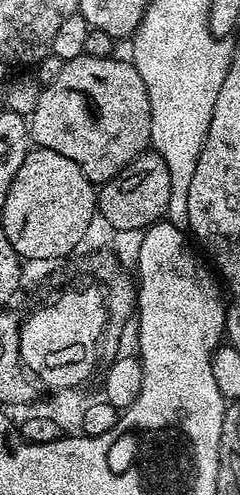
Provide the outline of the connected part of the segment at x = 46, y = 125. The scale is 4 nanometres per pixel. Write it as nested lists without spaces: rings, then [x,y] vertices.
[[[83,53],[74,59],[67,60],[63,63],[60,74],[56,74],[56,78],[52,78],[52,82],[45,85],[39,94],[39,100],[35,104],[34,111],[28,116],[28,132],[32,137],[33,143],[39,148],[51,148],[60,154],[64,154],[64,158],[72,158],[78,164],[82,165],[84,174],[89,178],[90,183],[95,186],[105,185],[107,182],[113,181],[121,176],[123,170],[137,158],[140,153],[147,151],[150,144],[150,131],[152,130],[152,106],[148,102],[148,90],[144,86],[144,82],[140,78],[140,74],[136,70],[131,61],[118,60],[119,57],[113,56],[104,58],[96,58],[94,55]]]

